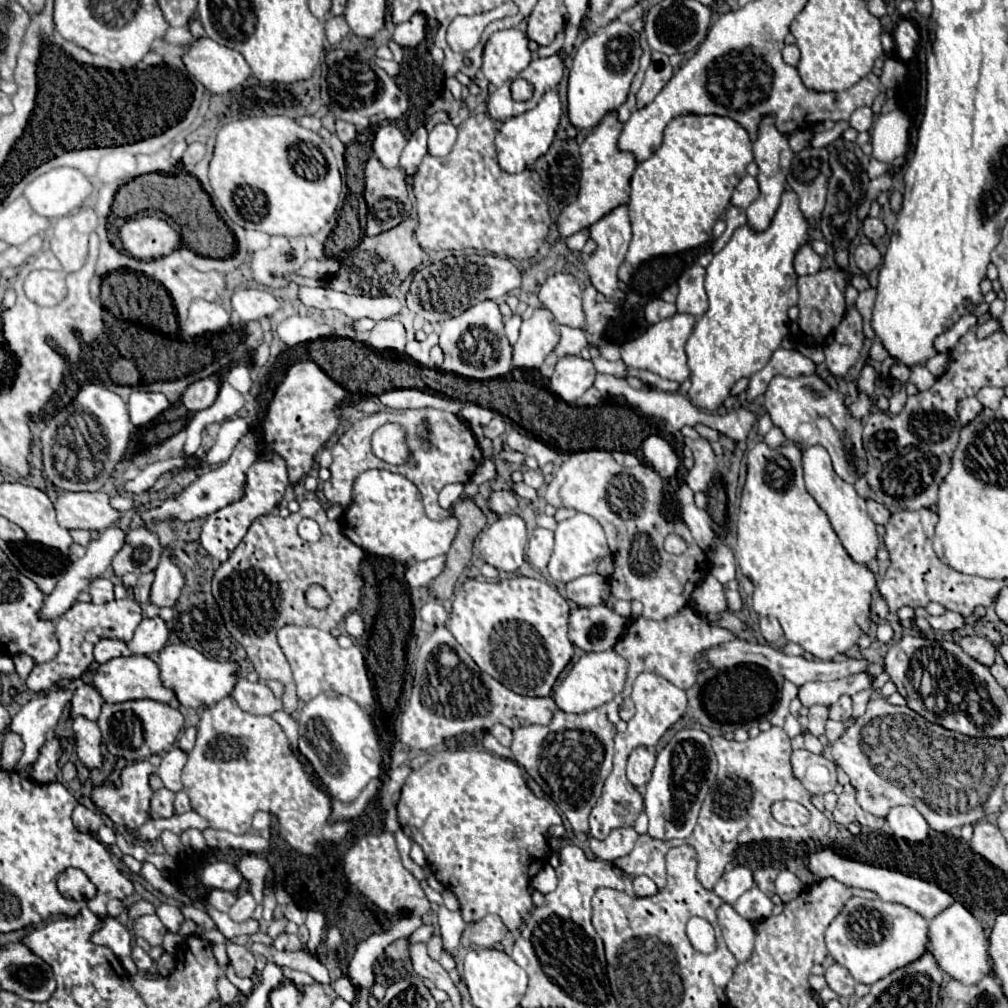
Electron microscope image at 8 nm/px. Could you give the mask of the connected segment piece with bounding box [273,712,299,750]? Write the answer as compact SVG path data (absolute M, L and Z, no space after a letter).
M275 712L273 718L279 722L279 726L283 728L283 732L285 732L287 738L289 738L291 748L295 750L295 748L297 748L297 730L299 730L299 724L297 724L295 716L291 716L291 714L287 714L287 712Z

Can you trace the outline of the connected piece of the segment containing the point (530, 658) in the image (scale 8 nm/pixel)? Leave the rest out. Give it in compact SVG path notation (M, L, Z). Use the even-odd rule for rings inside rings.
M525 576L507 578L503 582L479 582L467 578L453 600L449 630L483 672L491 674L513 692L523 696L549 696L557 676L573 658L573 644L567 638L567 620L567 602L547 582Z

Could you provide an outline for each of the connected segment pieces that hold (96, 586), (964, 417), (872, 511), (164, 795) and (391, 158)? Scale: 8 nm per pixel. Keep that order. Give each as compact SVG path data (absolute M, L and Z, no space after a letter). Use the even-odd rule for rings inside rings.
M97 578L91 582L89 594L93 598L93 604L105 604L113 600L113 582L105 578Z
M965 398L959 402L959 418L963 424L969 424L973 418L977 418L981 410L983 410L983 404L977 398Z
M867 500L867 512L869 512L869 516L871 516L871 520L875 522L875 524L887 524L887 520L889 520L889 510L883 506L883 504L879 504L879 502L875 502L875 500Z
M161 788L151 800L151 818L171 818L175 814L175 794Z
M383 124L373 140L373 154L381 160L385 168L397 166L397 156L401 154L405 144L403 132L393 124Z

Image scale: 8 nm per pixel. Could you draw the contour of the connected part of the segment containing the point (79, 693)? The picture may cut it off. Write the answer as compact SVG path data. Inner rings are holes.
M91 684L79 686L71 700L71 708L73 708L71 716L85 716L89 720L97 720L101 712L101 704L103 704L103 698L95 686Z

